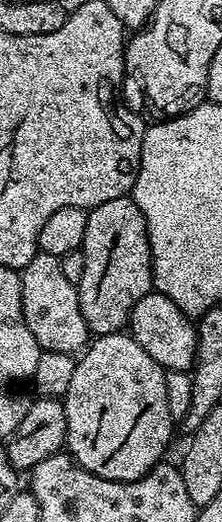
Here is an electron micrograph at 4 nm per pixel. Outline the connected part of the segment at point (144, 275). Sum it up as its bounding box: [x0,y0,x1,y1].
[76,196,154,335]

